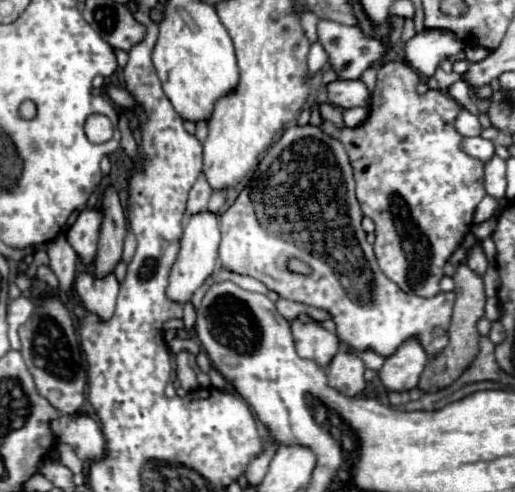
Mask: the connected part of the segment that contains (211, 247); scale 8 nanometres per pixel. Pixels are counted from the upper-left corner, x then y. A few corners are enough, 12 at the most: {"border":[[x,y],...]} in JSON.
{"border":[[192,214],[170,272],[168,298],[186,302],[214,272],[218,214]]}

